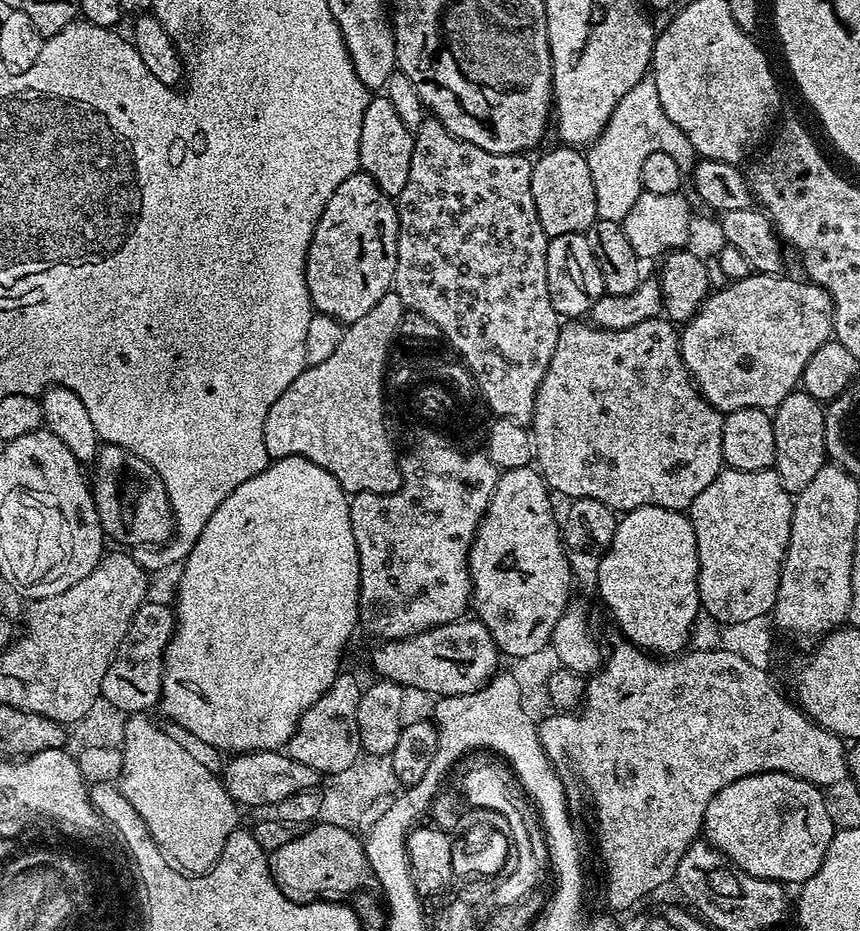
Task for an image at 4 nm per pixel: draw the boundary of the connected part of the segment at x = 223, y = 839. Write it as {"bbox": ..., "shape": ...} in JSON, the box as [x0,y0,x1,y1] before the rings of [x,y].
{"bbox":[118,714,238,874],"shape":[[[132,714],[127,717],[122,743],[124,765],[118,786],[130,798],[130,804],[138,810],[154,842],[164,851],[169,861],[185,873],[203,874],[216,865],[230,834],[237,831],[238,805],[225,790],[223,779],[217,773],[206,770],[197,759],[193,759],[189,751],[174,742],[168,730],[160,729],[150,717],[148,714]]]}

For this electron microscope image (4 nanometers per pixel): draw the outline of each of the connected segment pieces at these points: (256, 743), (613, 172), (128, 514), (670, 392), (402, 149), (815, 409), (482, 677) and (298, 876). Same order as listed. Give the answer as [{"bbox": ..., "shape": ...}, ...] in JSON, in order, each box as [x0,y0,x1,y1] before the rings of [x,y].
[{"bbox":[158,456,360,754],"shape":[[[287,456],[281,460],[269,463],[268,468],[262,470],[262,474],[254,474],[254,478],[242,482],[242,486],[238,486],[238,490],[234,490],[234,494],[230,494],[230,498],[226,498],[226,502],[222,502],[222,506],[218,506],[218,510],[214,510],[214,514],[210,514],[210,522],[206,522],[198,542],[194,542],[190,554],[182,561],[182,567],[179,569],[179,571],[181,570],[180,585],[176,588],[176,604],[174,603],[176,629],[172,632],[167,650],[164,651],[164,674],[162,676],[162,690],[160,691],[160,702],[158,705],[159,711],[164,711],[169,716],[168,720],[171,723],[177,724],[180,727],[186,727],[195,736],[202,738],[207,745],[216,747],[223,754],[274,752],[283,749],[287,745],[289,738],[294,734],[294,730],[302,718],[302,714],[306,714],[306,710],[310,710],[310,706],[314,706],[314,702],[318,702],[318,698],[322,698],[322,694],[326,694],[326,690],[330,690],[334,678],[340,675],[342,671],[340,659],[344,656],[344,647],[347,646],[348,639],[352,636],[352,631],[357,631],[358,628],[360,618],[360,559],[358,558],[358,546],[354,542],[354,530],[350,522],[349,503],[349,493],[344,491],[344,487],[329,472],[322,470],[322,466],[318,466],[301,456]]]},{"bbox":[586,78,690,222],"shape":[[[650,78],[639,80],[634,90],[614,106],[614,114],[610,114],[610,122],[606,122],[600,137],[586,148],[590,178],[594,178],[597,217],[623,222],[626,214],[630,214],[630,206],[634,206],[640,197],[640,175],[646,154],[676,148],[690,149],[690,138],[666,118],[666,110],[662,110],[662,102],[658,102],[656,83]]]},{"bbox":[90,443,174,546],"shape":[[[101,443],[90,471],[92,497],[100,525],[109,541],[117,540],[120,546],[163,546],[173,539],[174,521],[170,498],[162,478],[154,466],[150,466],[150,462],[117,444]]]},{"bbox":[530,318,724,514],"shape":[[[657,318],[638,322],[638,326],[630,326],[626,330],[608,332],[588,322],[568,322],[558,334],[558,346],[554,346],[554,358],[550,358],[550,366],[546,366],[546,374],[538,386],[538,398],[534,402],[534,414],[530,421],[534,464],[544,483],[553,493],[561,492],[572,500],[594,498],[602,502],[617,514],[633,512],[635,508],[658,506],[669,508],[675,512],[691,509],[694,498],[714,482],[714,478],[722,470],[724,455],[722,454],[722,426],[724,416],[709,400],[705,400],[699,388],[692,381],[692,375],[684,364],[680,353],[680,332],[677,325],[667,318]]]},{"bbox":[358,94,414,196],"shape":[[[376,94],[369,99],[366,115],[362,118],[362,139],[358,141],[359,171],[370,174],[370,178],[378,182],[387,196],[400,196],[406,187],[406,178],[410,178],[410,158],[414,154],[413,135],[413,129],[408,128],[402,118],[398,118],[387,96]]]},{"bbox":[771,390,828,494],"shape":[[[803,390],[786,394],[771,413],[774,426],[774,470],[787,492],[797,494],[804,490],[826,463],[828,451],[824,437],[825,405]]]},{"bbox":[372,618,502,698],"shape":[[[475,618],[451,620],[449,624],[430,628],[405,640],[386,640],[375,646],[372,668],[377,677],[392,680],[405,690],[429,692],[432,698],[474,694],[474,690],[486,687],[497,675],[499,668],[496,667],[502,661],[502,653],[490,630]]]},{"bbox":[268,822,374,904],"shape":[[[323,822],[313,823],[298,838],[272,851],[268,865],[278,887],[292,884],[292,896],[300,896],[300,904],[313,904],[316,900],[340,902],[367,889],[374,880],[363,839],[342,826]]]}]

